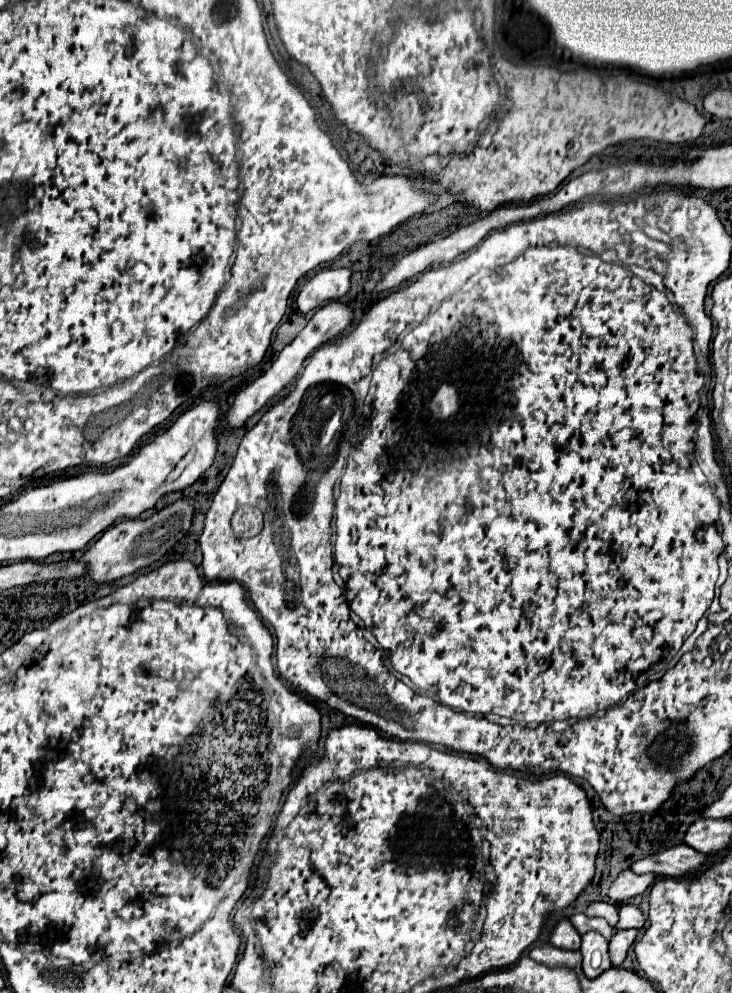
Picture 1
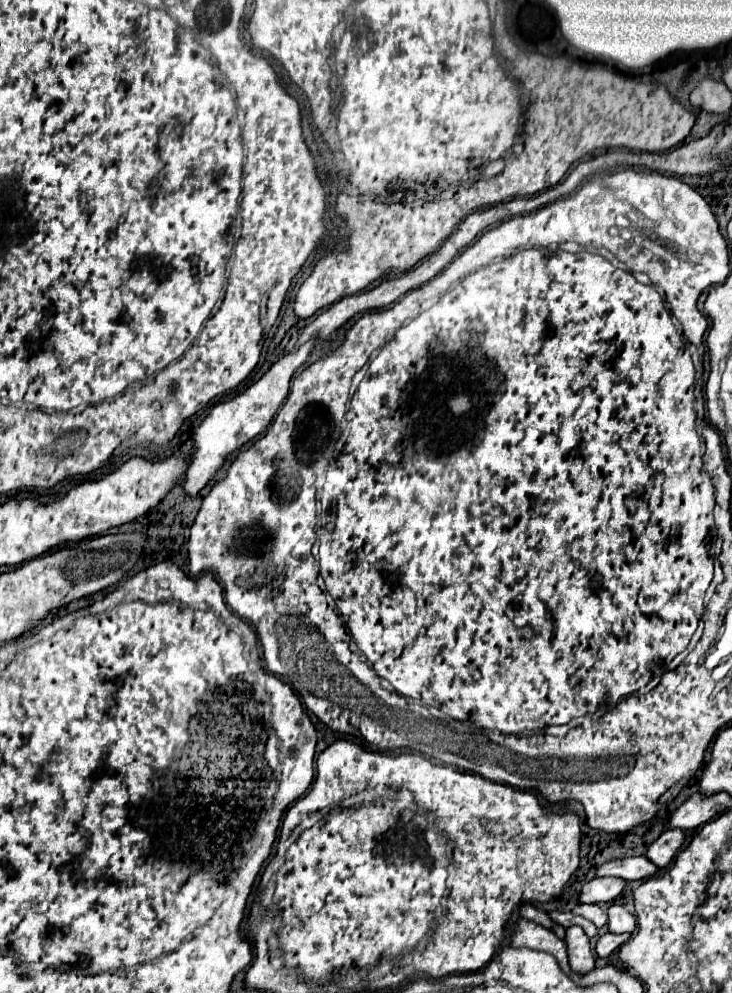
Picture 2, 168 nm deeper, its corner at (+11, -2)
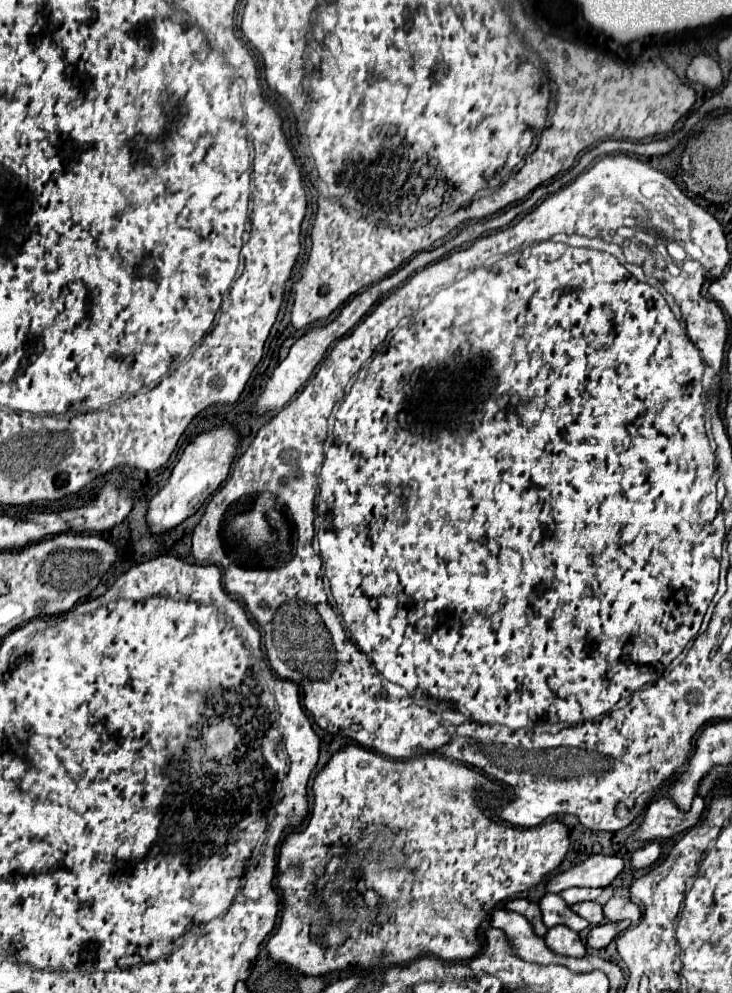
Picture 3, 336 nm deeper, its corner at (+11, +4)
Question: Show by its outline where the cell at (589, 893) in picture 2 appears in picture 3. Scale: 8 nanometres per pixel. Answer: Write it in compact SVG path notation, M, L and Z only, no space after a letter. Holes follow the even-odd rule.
M568 888L564 892L560 892L562 900L566 904L576 904L576 902L584 902L584 900L596 900L602 894L604 888Z

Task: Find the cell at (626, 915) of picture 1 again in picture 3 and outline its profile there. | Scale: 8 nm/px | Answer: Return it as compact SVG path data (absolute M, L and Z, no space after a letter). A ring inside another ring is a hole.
M610 898L606 904L604 904L604 916L612 922L618 922L618 920L632 920L634 924L640 922L640 908L638 904L634 904L632 900L628 898Z

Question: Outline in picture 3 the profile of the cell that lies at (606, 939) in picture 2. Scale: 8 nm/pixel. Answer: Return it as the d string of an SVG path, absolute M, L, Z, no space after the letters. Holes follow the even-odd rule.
M630 920L624 922L604 922L590 930L588 934L588 946L592 948L606 948L620 932L624 932L630 926Z

